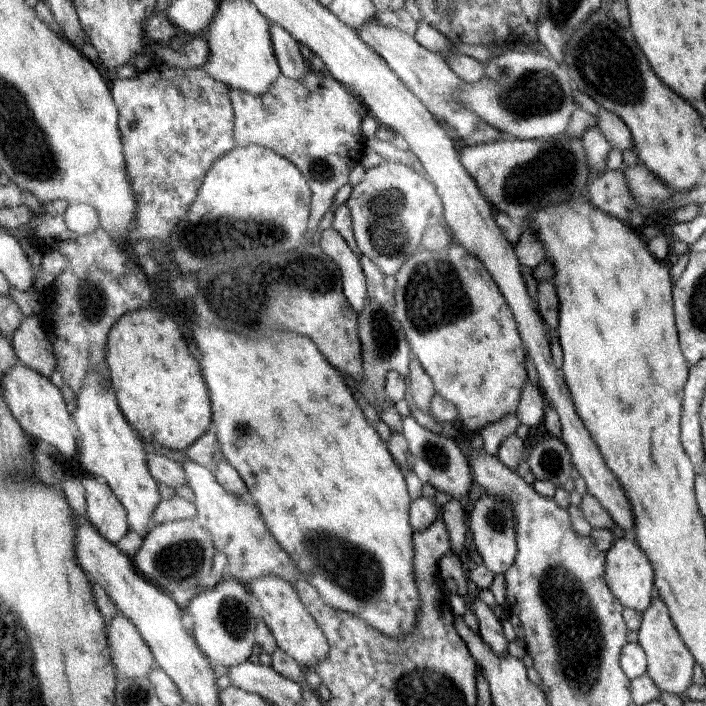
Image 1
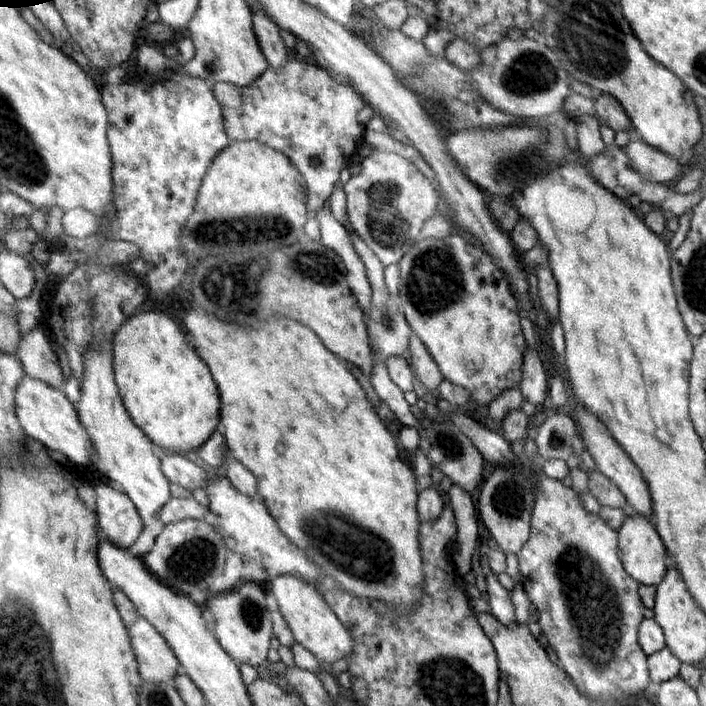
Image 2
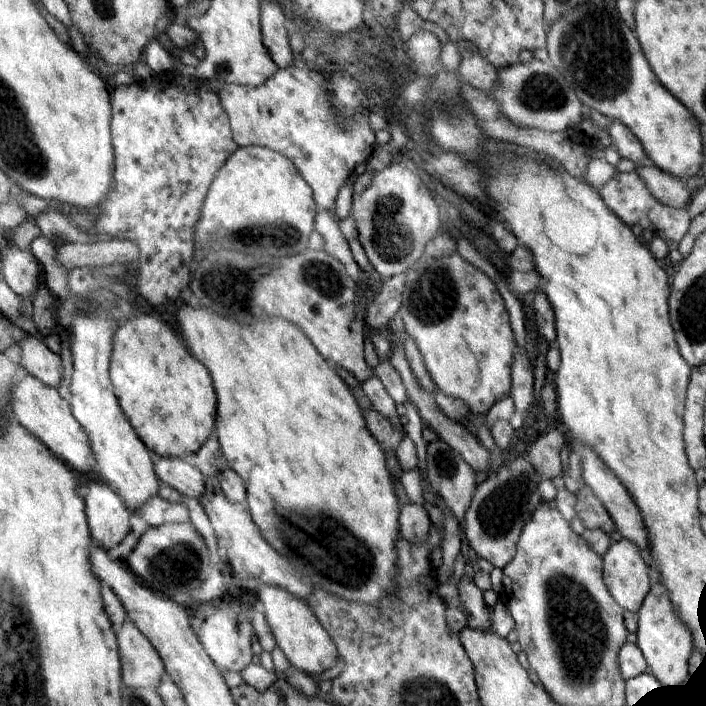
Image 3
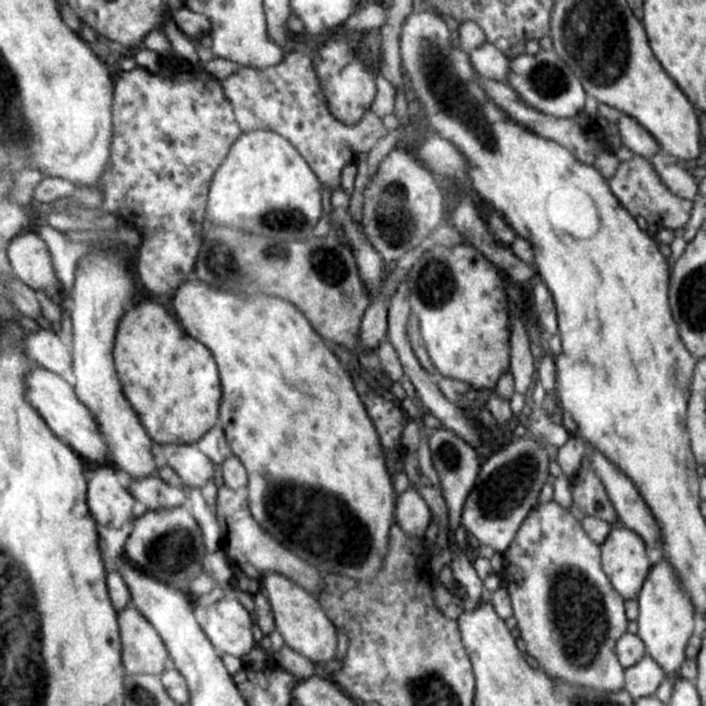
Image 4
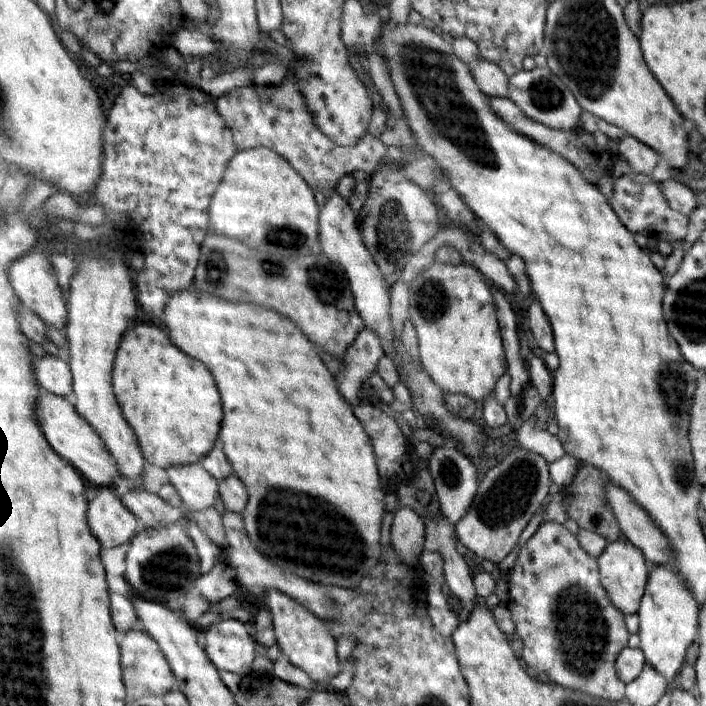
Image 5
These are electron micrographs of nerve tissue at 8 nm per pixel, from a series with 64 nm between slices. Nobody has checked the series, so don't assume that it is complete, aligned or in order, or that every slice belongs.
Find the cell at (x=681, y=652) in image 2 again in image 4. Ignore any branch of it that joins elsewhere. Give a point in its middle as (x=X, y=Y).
(x=667, y=611)

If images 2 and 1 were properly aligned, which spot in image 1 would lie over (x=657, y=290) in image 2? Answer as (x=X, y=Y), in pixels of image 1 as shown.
(x=656, y=315)

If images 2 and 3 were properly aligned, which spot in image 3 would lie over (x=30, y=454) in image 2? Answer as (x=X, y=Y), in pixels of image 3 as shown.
(x=21, y=448)

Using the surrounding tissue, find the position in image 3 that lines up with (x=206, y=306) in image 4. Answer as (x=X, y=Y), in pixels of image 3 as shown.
(x=203, y=323)

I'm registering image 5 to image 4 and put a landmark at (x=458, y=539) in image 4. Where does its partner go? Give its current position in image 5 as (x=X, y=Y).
(x=457, y=553)

